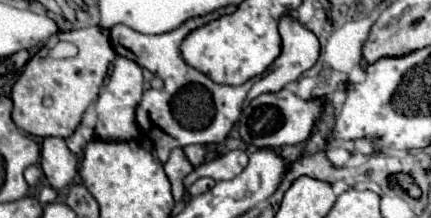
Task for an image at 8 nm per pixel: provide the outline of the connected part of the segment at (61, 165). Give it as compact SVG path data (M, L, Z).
M48 136L42 142L42 156L40 166L44 176L52 184L54 190L60 190L72 182L78 172L78 156L68 150L64 138Z

